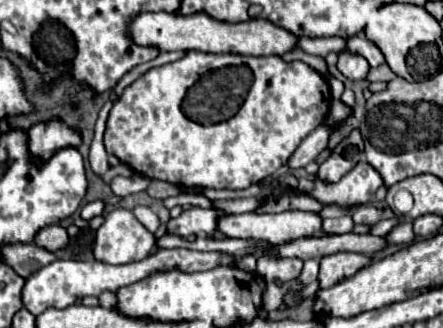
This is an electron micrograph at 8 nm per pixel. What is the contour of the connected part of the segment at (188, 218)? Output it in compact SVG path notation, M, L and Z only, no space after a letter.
M193 207L193 209L183 211L177 219L169 219L167 233L175 233L175 235L181 235L181 237L205 233L205 235L217 237L217 223L225 215L227 213L223 209Z

